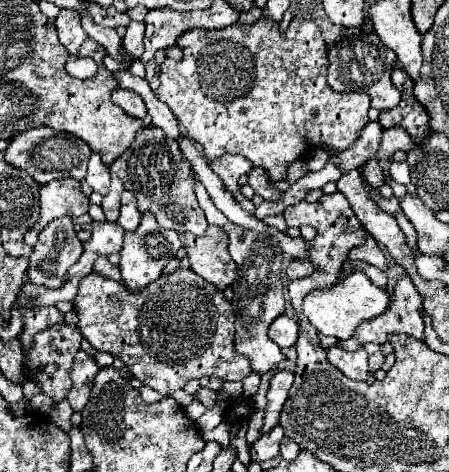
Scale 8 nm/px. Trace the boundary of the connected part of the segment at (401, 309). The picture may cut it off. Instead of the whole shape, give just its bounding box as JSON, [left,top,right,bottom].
[336,277,424,351]

